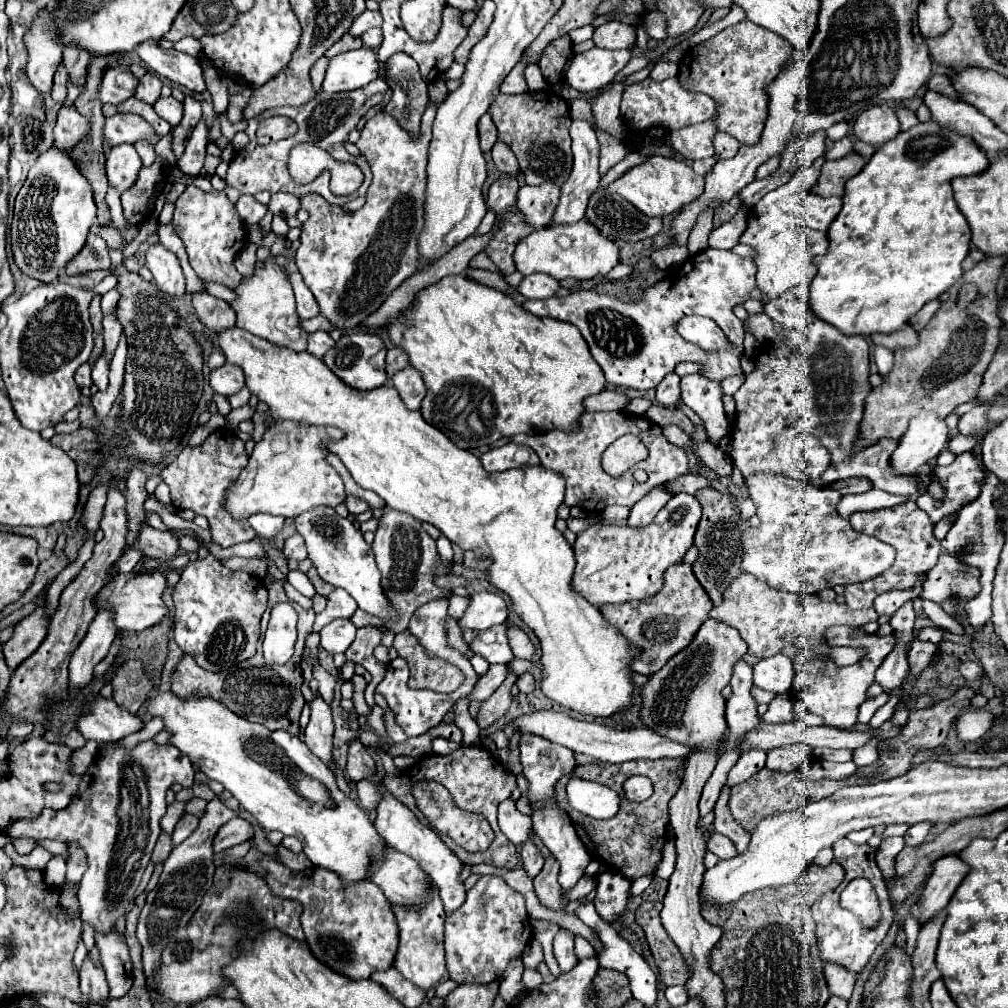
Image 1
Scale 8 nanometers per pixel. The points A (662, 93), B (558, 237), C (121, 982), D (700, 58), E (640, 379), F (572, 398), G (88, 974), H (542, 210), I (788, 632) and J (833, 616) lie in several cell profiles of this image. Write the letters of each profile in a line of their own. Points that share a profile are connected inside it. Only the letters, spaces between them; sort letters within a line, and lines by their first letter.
A
B
C
D
E
F
G
H
I J

